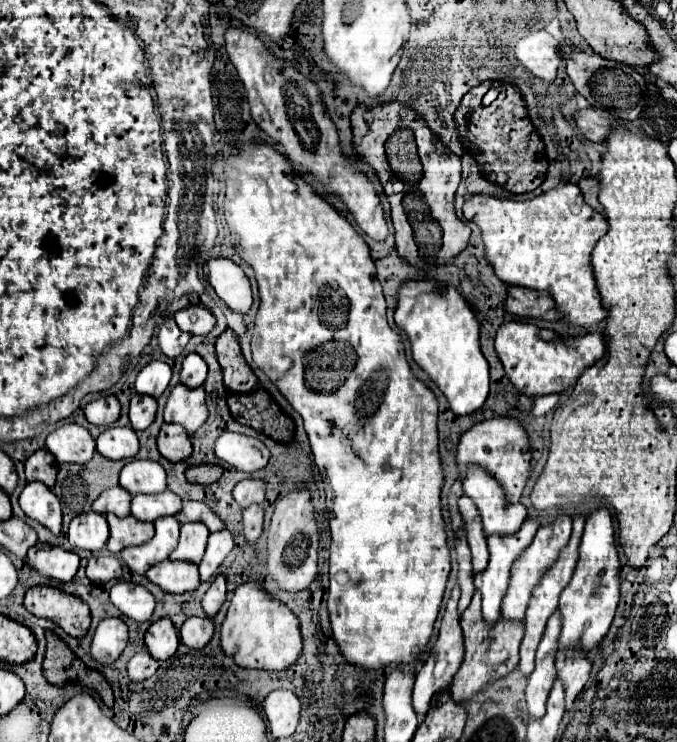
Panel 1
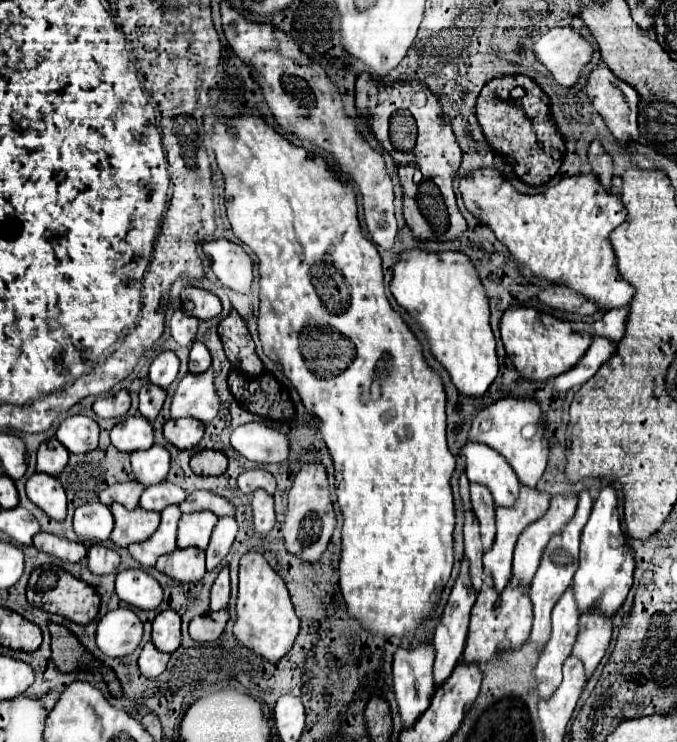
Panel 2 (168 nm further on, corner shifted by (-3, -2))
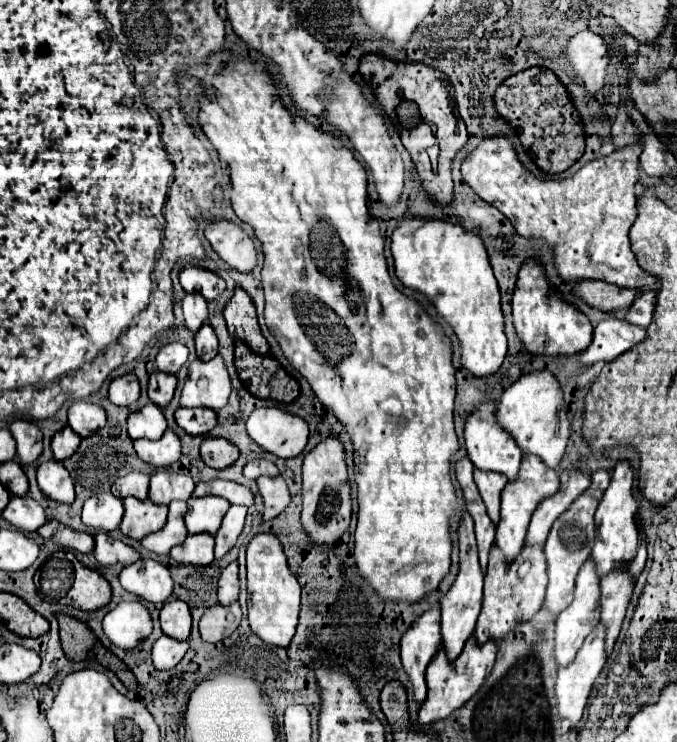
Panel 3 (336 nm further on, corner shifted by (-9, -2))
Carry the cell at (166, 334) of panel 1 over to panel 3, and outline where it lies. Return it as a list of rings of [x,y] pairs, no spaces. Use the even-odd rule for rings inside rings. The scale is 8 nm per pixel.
[[[186,294],[182,300],[182,310],[184,310],[184,322],[190,332],[198,332],[200,326],[208,320],[208,308],[206,300],[200,298],[200,294]]]

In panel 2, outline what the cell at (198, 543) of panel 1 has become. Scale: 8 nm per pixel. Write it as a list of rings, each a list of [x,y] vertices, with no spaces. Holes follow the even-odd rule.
[[[210,510],[182,514],[180,526],[178,526],[178,548],[194,546],[194,548],[206,550],[216,522],[218,522],[218,518],[216,518],[216,514],[210,514]]]

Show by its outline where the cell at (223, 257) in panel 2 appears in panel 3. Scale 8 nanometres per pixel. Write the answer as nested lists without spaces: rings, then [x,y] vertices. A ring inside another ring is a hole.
[[[216,222],[206,228],[206,238],[214,252],[236,272],[250,274],[256,266],[256,248],[246,232],[232,222]]]

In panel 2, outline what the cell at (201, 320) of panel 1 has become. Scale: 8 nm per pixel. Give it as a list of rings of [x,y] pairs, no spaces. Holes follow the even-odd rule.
[[[186,286],[182,290],[180,298],[182,298],[182,308],[186,310],[186,314],[196,316],[198,320],[214,318],[222,310],[220,298],[214,292],[208,292],[208,290],[202,290],[202,288]]]

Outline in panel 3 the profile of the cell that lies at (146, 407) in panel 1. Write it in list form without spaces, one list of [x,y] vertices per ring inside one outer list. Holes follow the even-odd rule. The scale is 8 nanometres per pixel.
[[[154,372],[148,382],[148,398],[156,406],[166,408],[174,396],[174,388],[176,388],[176,376]]]

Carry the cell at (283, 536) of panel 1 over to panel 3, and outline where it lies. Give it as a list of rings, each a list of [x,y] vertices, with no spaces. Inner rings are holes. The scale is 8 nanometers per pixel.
[[[330,436],[320,442],[308,456],[302,466],[302,528],[314,544],[332,544],[348,530],[352,516],[350,486],[344,462],[344,446]]]

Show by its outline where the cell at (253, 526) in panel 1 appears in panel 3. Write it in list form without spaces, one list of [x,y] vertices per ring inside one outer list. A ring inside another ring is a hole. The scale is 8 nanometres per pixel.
[[[278,476],[278,478],[258,478],[258,488],[260,488],[260,496],[264,500],[264,520],[274,520],[288,504],[290,504],[290,494],[286,488],[286,482]]]

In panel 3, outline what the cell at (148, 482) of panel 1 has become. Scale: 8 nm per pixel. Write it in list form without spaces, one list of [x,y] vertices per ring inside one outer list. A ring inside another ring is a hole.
[[[166,430],[164,436],[156,442],[148,442],[148,440],[134,442],[134,448],[140,460],[156,468],[170,468],[180,458],[180,440],[172,430]]]

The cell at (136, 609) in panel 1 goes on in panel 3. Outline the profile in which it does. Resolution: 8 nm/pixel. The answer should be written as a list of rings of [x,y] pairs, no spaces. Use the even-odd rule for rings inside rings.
[[[138,560],[120,572],[124,590],[148,602],[166,602],[172,594],[172,578],[164,564],[156,560]]]

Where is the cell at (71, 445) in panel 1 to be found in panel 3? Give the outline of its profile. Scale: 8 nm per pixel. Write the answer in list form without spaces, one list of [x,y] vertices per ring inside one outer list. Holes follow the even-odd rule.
[[[74,402],[68,410],[68,426],[80,434],[80,438],[88,438],[106,426],[106,414],[96,404]]]

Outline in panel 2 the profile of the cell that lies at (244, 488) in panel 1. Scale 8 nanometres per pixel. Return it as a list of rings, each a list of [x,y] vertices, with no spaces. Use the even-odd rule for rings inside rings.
[[[252,468],[252,470],[246,470],[238,476],[238,488],[244,492],[244,494],[252,494],[254,490],[258,488],[264,488],[268,494],[274,494],[276,490],[276,480],[274,476],[268,472],[268,470],[262,470],[262,468]]]

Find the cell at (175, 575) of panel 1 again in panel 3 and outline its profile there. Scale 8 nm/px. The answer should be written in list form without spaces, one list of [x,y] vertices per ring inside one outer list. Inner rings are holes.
[[[208,534],[188,536],[182,544],[170,550],[170,558],[178,564],[208,566],[214,562],[214,538],[208,538]]]

